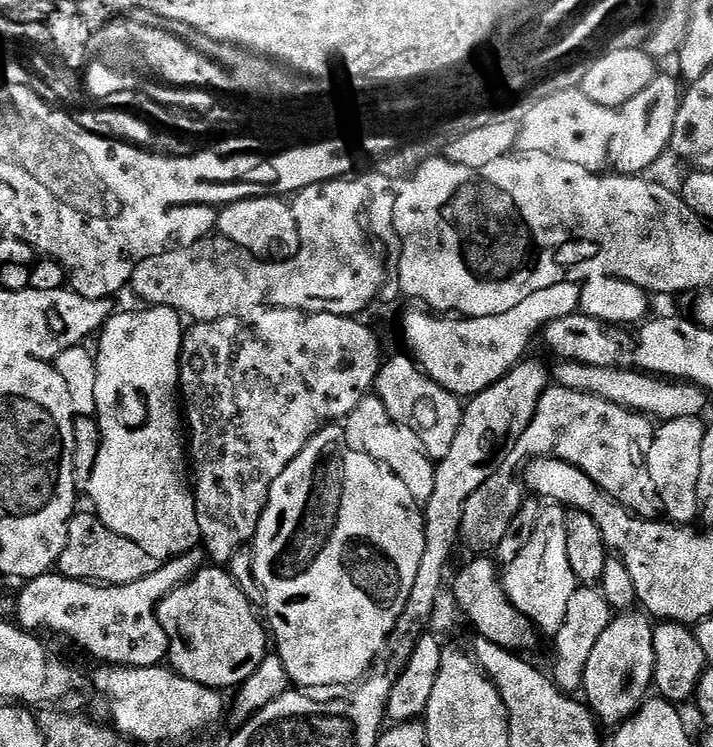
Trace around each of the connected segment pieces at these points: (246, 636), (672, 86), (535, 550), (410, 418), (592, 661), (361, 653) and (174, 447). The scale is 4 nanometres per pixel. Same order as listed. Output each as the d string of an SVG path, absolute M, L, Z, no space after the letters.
M220 566L208 567L201 567L163 596L156 618L168 636L166 660L173 672L207 688L236 690L269 655L270 636L252 609L253 601L236 585L231 572Z
M657 74L644 90L618 109L608 158L611 167L616 167L613 169L619 175L639 177L648 172L646 170L651 164L659 162L664 151L669 151L682 99L681 81L675 75L672 76Z
M545 507L537 518L530 542L526 543L518 558L507 564L502 572L504 592L512 605L526 619L531 620L543 635L545 632L548 638L555 637L556 632L566 622L570 597L578 587L574 570L570 570L570 558L566 558L565 515L563 507Z
M403 355L392 356L389 360L387 357L381 363L376 375L374 395L381 400L393 422L399 424L400 427L408 427L412 430L420 439L419 445L427 452L429 459L439 462L442 458L446 458L446 454L450 454L450 445L454 443L454 438L458 434L458 426L464 417L461 397L447 392L438 382L432 380L411 355Z
M629 610L613 615L611 624L599 635L586 661L582 696L601 725L623 724L635 716L649 695L656 665L653 627L653 621L643 611Z
M333 422L325 424L306 442L306 446L290 462L268 490L268 499L260 513L254 531L250 536L250 555L252 573L260 587L262 605L268 611L266 624L274 637L274 648L286 666L289 681L297 689L340 688L343 684L355 685L376 661L376 655L384 649L388 636L394 630L406 602L410 598L410 589L414 587L414 578L418 578L418 562L422 562L422 550L425 546L424 514L421 505L406 490L405 483L382 462L376 461L370 454L362 453L345 440L343 427Z
M148 306L143 309L145 312L120 312L117 311L103 321L102 327L99 329L100 345L94 348L96 358L96 377L94 378L94 416L100 426L100 449L96 455L96 461L92 467L88 480L88 496L92 499L91 507L94 509L95 515L99 516L100 521L110 530L114 530L114 534L118 534L122 538L130 538L130 542L134 542L138 546L142 546L142 550L146 550L146 554L150 554L155 560L161 562L170 560L174 556L180 555L182 552L189 551L190 544L188 539L191 538L192 532L197 531L195 517L195 501L194 492L184 481L184 468L186 472L186 448L182 443L182 412L178 407L178 389L180 386L180 351L182 350L182 342L184 341L185 325L180 325L182 321L181 313L175 312L173 308L161 308L159 306Z

